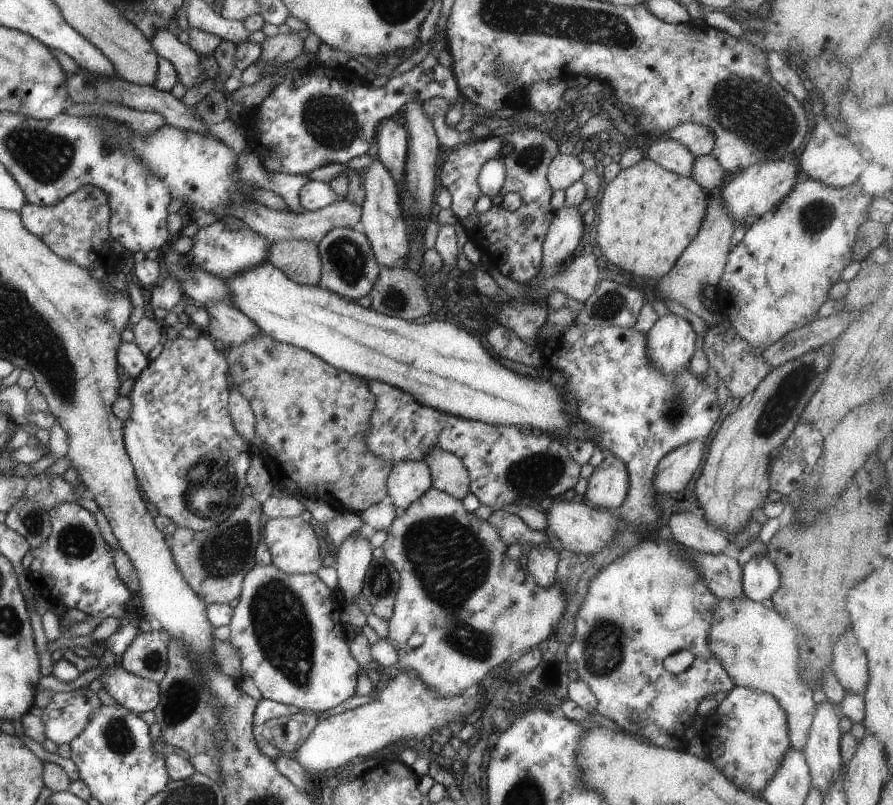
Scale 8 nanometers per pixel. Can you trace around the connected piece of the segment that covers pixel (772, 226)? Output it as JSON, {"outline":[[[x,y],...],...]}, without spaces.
{"outline":[[[808,179],[792,190],[772,210],[768,210],[753,224],[749,224],[741,242],[732,246],[717,286],[732,302],[734,308],[726,310],[725,318],[736,320],[736,312],[746,324],[731,323],[734,331],[752,347],[770,347],[795,329],[803,328],[818,318],[820,308],[828,302],[828,290],[841,279],[842,270],[853,260],[852,248],[858,228],[869,219],[868,207],[875,197],[862,189],[859,179],[842,188],[826,186],[823,182]]]}

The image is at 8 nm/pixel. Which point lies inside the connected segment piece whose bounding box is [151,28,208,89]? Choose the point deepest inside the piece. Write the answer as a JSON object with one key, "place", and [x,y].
{"place":[185,59]}

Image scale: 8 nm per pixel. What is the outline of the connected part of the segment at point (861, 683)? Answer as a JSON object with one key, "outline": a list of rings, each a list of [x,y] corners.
{"outline":[[[849,627],[836,642],[833,649],[833,674],[846,693],[865,695],[868,686],[868,666],[864,650],[856,644]]]}

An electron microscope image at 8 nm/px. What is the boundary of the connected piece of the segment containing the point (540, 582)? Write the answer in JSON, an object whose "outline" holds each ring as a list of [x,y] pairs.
{"outline":[[[533,546],[528,554],[527,572],[530,578],[534,578],[536,586],[548,588],[556,581],[557,565],[559,562],[559,554],[548,546]]]}

